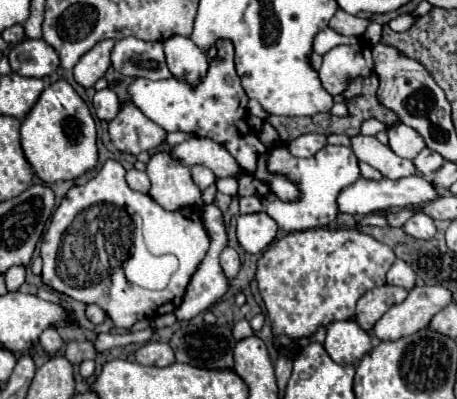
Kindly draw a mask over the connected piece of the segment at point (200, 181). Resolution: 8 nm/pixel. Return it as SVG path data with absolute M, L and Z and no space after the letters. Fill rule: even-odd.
M194 165L192 169L192 179L194 179L194 183L204 191L208 185L212 185L214 181L216 181L216 175L208 169L208 167L204 167L204 165Z

